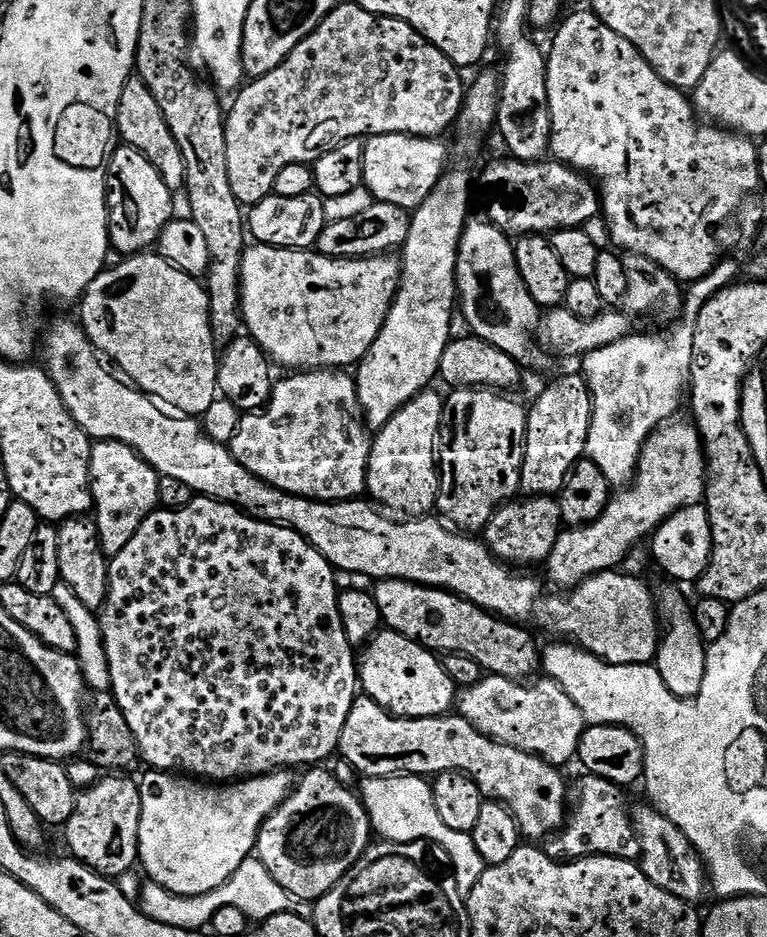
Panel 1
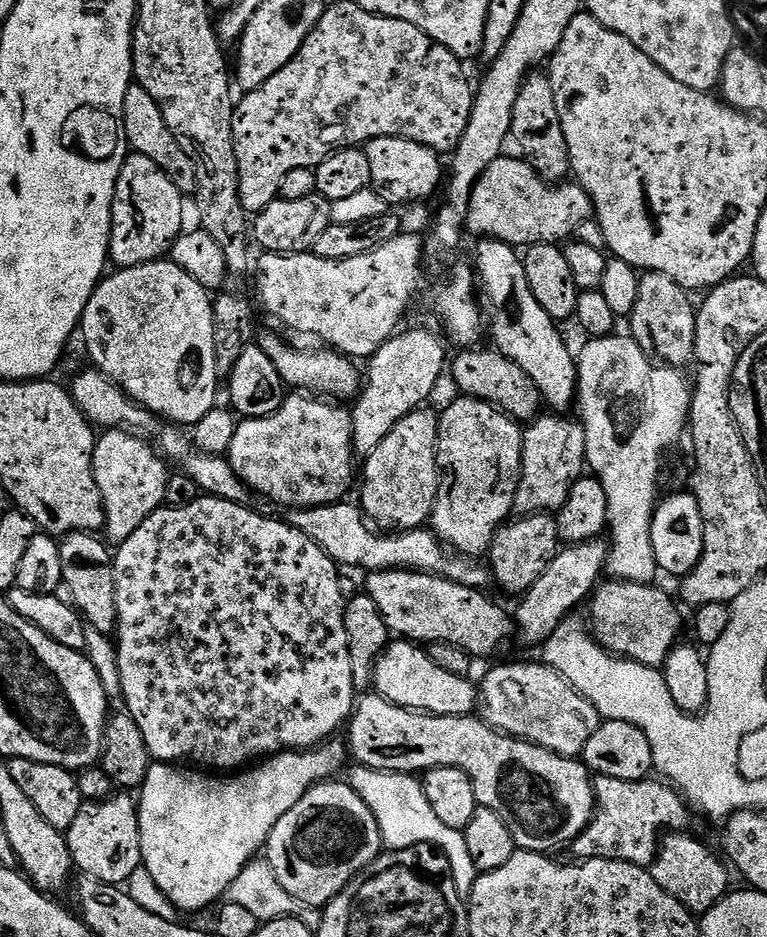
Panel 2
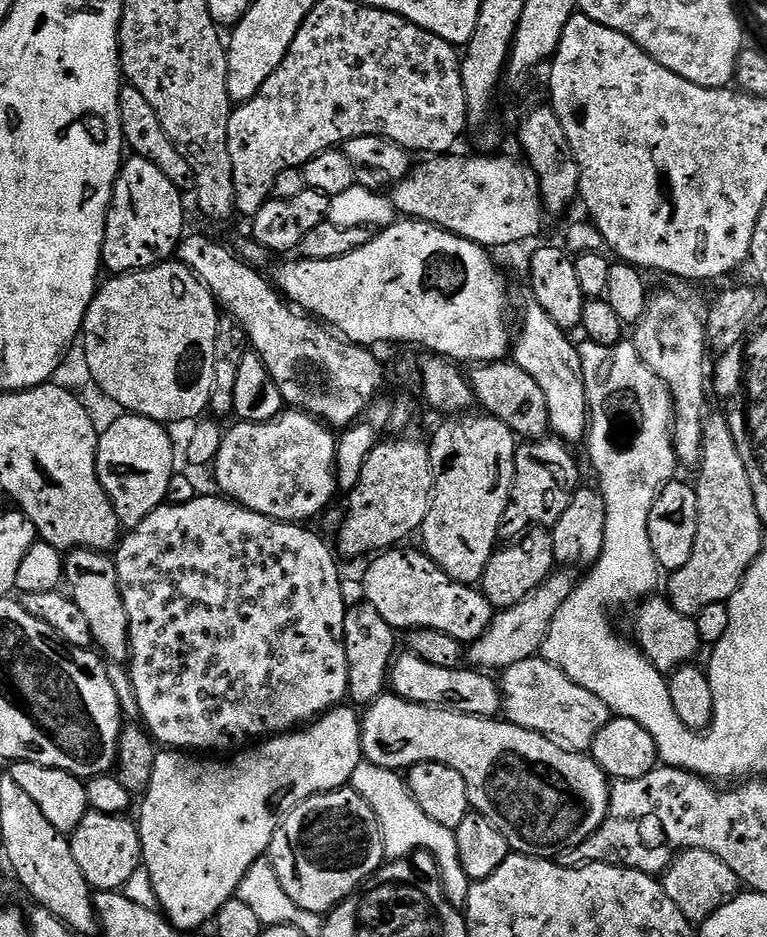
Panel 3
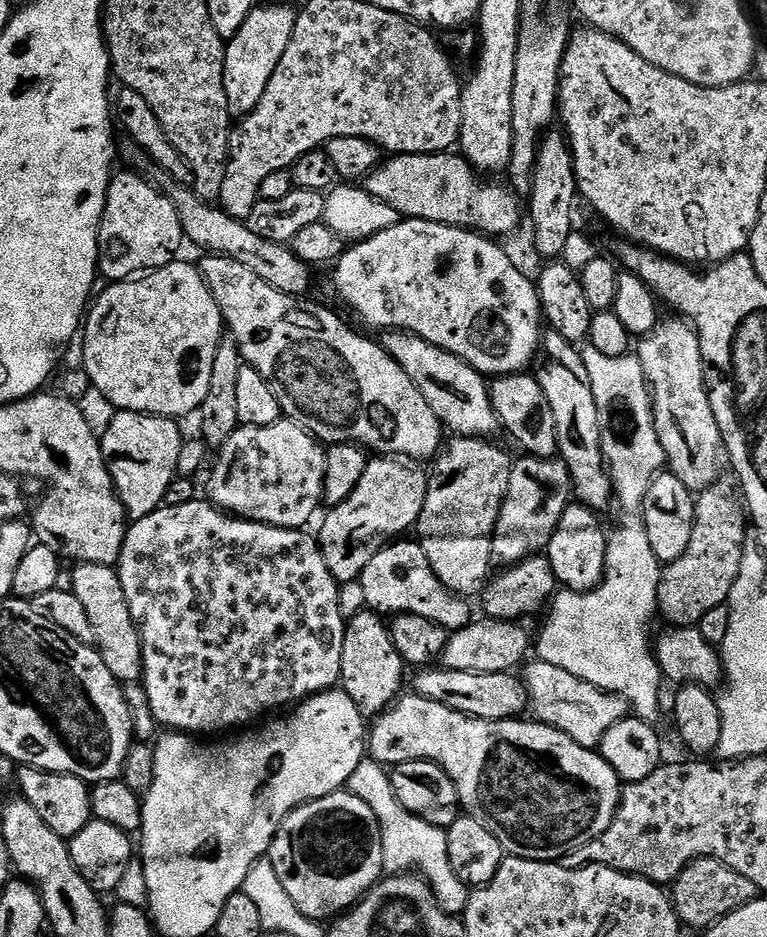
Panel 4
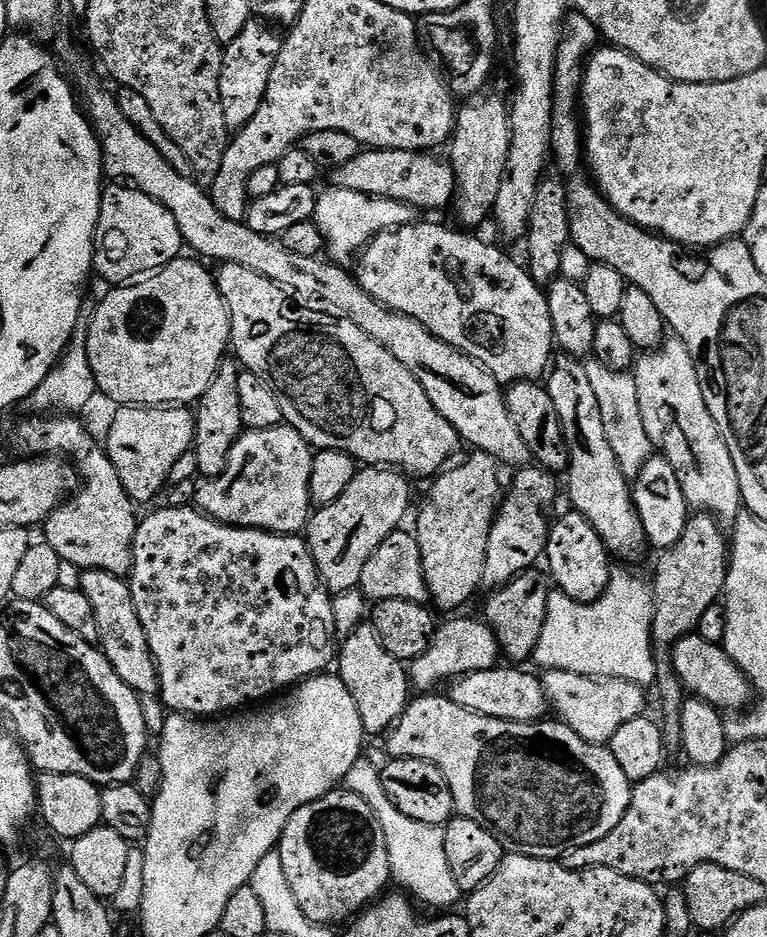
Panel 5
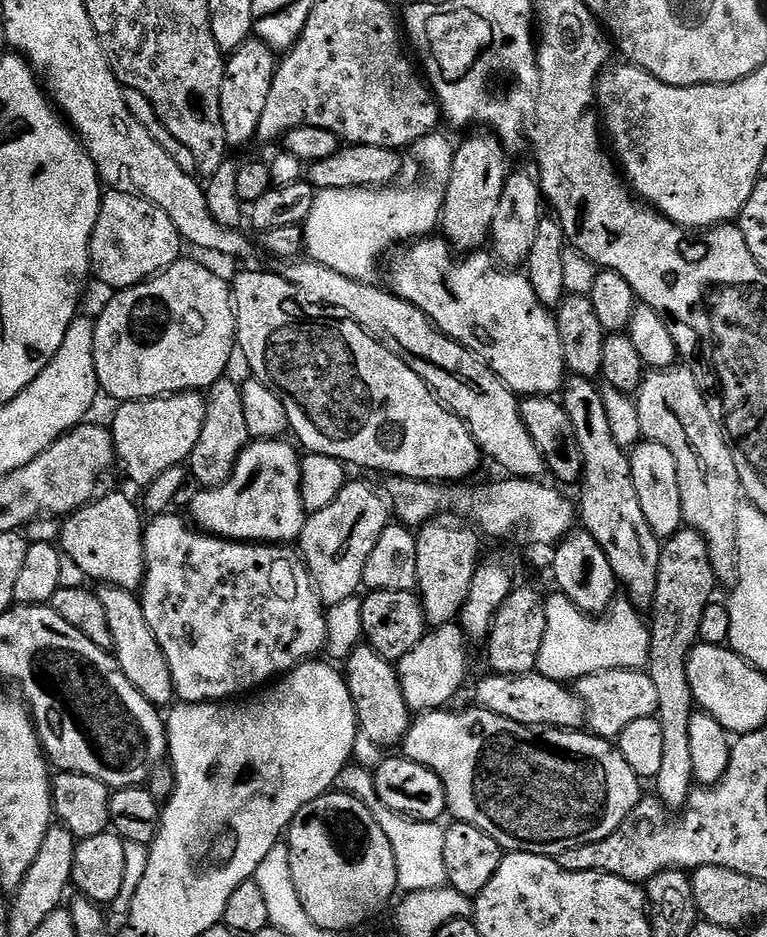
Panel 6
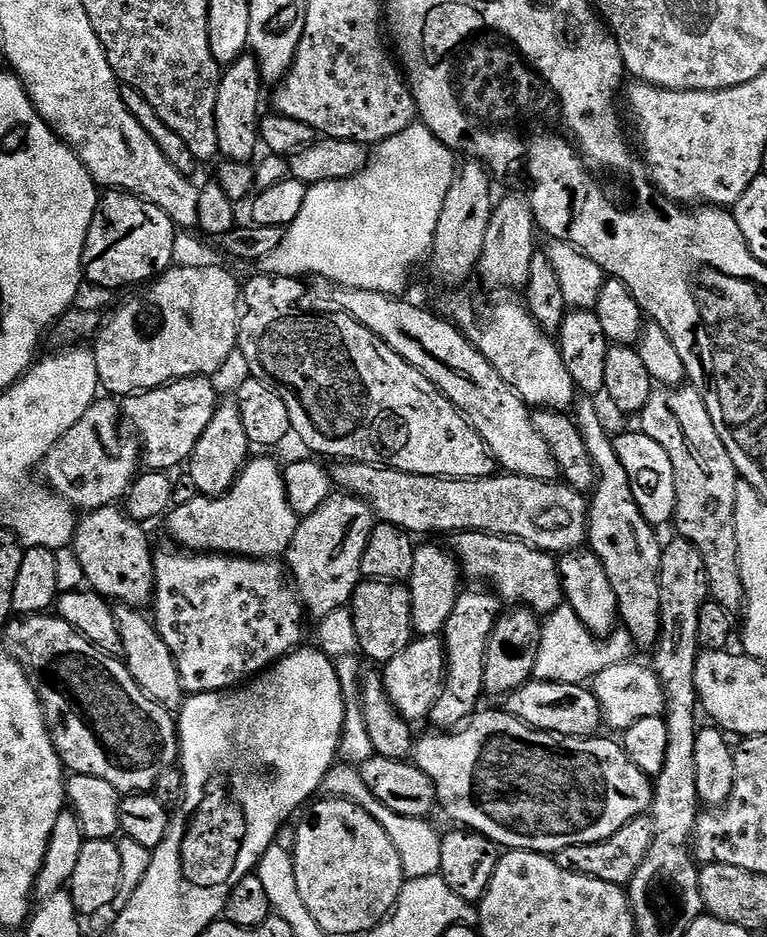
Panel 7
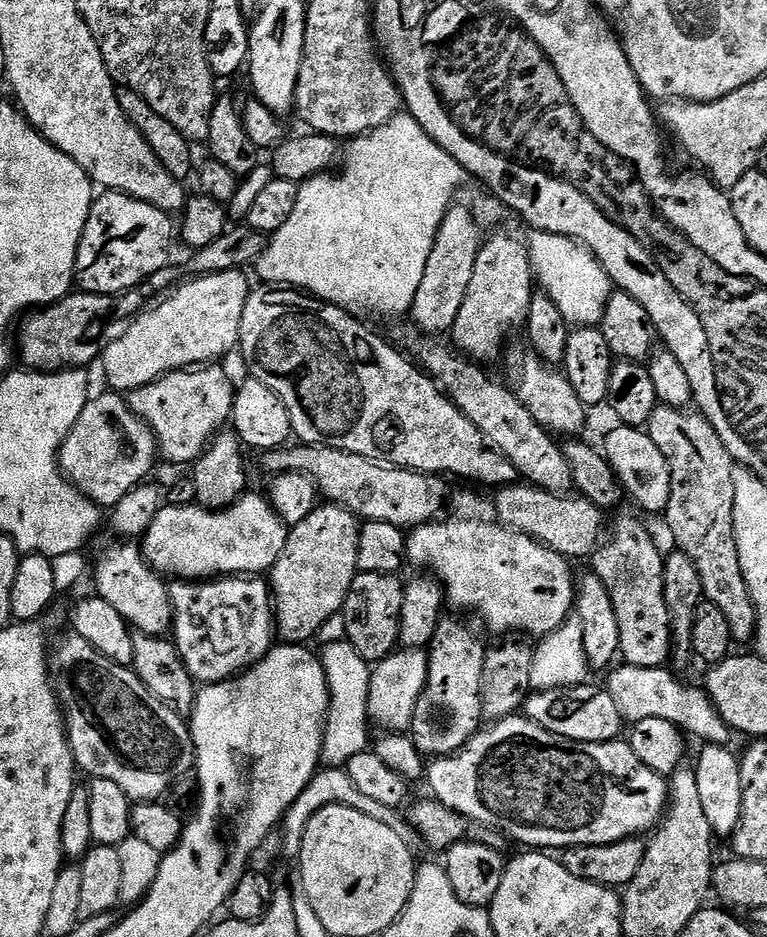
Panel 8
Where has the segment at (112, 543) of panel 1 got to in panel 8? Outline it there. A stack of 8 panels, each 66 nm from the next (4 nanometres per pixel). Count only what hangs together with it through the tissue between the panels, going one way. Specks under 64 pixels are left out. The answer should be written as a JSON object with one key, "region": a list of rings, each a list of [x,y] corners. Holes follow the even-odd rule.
{"region":[[[197,366],[191,370],[167,372],[159,380],[127,393],[130,410],[152,427],[159,455],[163,459],[165,456],[172,464],[191,465],[212,443],[213,436],[232,419],[232,403],[236,397],[234,383],[232,384],[231,378],[222,369],[216,367],[220,366]]]}

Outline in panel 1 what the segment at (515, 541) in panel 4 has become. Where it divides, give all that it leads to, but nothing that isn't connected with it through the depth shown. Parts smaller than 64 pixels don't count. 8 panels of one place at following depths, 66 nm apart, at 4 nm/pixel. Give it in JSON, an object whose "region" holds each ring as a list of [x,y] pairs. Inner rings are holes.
{"region":[[[583,375],[562,376],[528,408],[528,429],[524,461],[520,471],[520,492],[524,496],[555,497],[564,489],[572,467],[585,459],[592,421],[592,395]]]}

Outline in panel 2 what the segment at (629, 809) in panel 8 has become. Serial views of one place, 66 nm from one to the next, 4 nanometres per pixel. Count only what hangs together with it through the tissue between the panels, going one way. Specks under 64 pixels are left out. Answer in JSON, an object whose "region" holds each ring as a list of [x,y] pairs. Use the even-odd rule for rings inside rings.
{"region":[[[364,694],[359,697],[358,703],[355,705],[354,711],[346,725],[347,732],[348,740],[346,739],[346,744],[350,749],[351,759],[353,756],[356,759],[355,763],[365,768],[373,768],[383,772],[407,772],[409,774],[423,774],[430,768],[441,768],[442,766],[461,768],[470,778],[470,782],[474,782],[474,798],[477,805],[494,810],[494,814],[498,814],[502,818],[502,822],[506,822],[506,826],[509,827],[510,838],[514,838],[517,849],[525,852],[552,854],[555,848],[560,848],[563,844],[564,847],[571,845],[572,841],[578,838],[578,834],[582,834],[582,830],[592,821],[592,811],[596,808],[596,790],[593,773],[587,766],[579,759],[551,752],[542,746],[530,743],[529,740],[520,740],[516,736],[507,736],[505,732],[497,732],[495,728],[491,728],[491,726],[484,723],[483,719],[477,718],[475,715],[429,716],[426,712],[414,712],[411,708],[400,708],[396,704],[391,704],[389,700],[383,700],[381,696]]]}

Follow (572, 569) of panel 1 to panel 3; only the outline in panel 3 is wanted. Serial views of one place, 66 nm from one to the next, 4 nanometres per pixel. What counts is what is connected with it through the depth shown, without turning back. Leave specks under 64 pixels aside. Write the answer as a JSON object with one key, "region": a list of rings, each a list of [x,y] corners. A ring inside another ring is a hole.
{"region":[[[553,571],[538,590],[526,594],[518,606],[500,610],[493,615],[490,626],[477,640],[473,640],[466,648],[466,660],[469,665],[480,670],[503,670],[514,666],[514,662],[526,662],[526,658],[539,653],[542,642],[550,630],[550,622],[554,622],[554,614],[558,614],[562,602],[570,598],[574,587],[574,579],[568,572]]]}

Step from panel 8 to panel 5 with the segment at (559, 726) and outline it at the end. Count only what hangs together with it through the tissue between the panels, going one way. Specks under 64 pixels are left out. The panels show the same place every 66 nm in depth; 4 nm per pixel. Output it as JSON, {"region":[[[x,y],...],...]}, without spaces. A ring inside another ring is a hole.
{"region":[[[497,666],[490,670],[472,672],[468,676],[461,676],[459,680],[453,680],[450,684],[450,699],[458,706],[462,706],[471,712],[477,712],[480,716],[489,716],[499,720],[509,720],[519,724],[534,724],[549,715],[550,705],[548,695],[544,692],[544,686],[539,675],[531,676],[523,672],[523,667]]]}

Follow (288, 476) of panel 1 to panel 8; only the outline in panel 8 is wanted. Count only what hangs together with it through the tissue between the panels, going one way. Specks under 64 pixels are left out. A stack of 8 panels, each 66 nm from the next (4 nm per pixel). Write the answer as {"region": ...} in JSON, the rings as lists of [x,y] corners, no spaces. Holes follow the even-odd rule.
{"region":[[[249,490],[221,512],[209,512],[197,503],[186,506],[168,504],[160,508],[154,522],[150,522],[143,534],[142,547],[150,567],[169,577],[172,575],[176,580],[203,582],[225,576],[260,576],[271,573],[282,554],[282,546],[286,546],[289,531],[289,525],[273,510],[267,495],[260,493],[259,496],[255,490]]]}

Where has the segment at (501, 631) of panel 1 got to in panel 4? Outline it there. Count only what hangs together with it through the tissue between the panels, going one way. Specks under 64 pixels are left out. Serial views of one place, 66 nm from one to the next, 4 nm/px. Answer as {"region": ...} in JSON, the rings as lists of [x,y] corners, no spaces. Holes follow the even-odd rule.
{"region":[[[397,538],[385,548],[380,548],[378,554],[370,558],[366,570],[362,570],[358,589],[368,603],[365,605],[381,614],[418,614],[418,618],[430,618],[430,622],[448,629],[449,633],[465,628],[474,619],[472,608],[468,605],[471,603],[442,584],[420,543],[408,539],[412,538]]]}

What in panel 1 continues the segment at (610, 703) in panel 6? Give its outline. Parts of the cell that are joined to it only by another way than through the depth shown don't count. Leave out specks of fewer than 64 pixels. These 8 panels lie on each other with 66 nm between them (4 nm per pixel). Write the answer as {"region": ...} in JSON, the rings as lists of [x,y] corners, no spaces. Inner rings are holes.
{"region":[[[488,674],[474,687],[459,689],[454,708],[483,736],[506,746],[514,746],[514,750],[522,750],[531,756],[540,756],[547,764],[557,766],[577,759],[580,739],[586,727],[582,710],[578,710],[574,698],[570,698],[558,682],[547,678],[521,682]]]}

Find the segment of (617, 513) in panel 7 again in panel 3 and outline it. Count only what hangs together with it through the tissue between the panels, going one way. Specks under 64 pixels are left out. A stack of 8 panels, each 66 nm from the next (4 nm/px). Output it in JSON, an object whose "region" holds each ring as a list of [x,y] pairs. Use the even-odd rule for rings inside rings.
{"region":[[[525,299],[524,304],[524,317],[520,320],[520,332],[518,328],[518,335],[514,340],[514,363],[516,363],[519,368],[526,370],[526,374],[530,374],[530,378],[534,378],[534,382],[538,382],[538,386],[542,386],[542,394],[546,394],[546,410],[548,411],[548,426],[553,437],[559,438],[564,441],[565,444],[569,446],[576,446],[576,443],[583,441],[588,435],[588,421],[590,419],[590,413],[588,411],[588,399],[586,398],[586,386],[584,385],[584,375],[582,374],[582,358],[580,357],[579,347],[574,343],[572,345],[572,340],[565,329],[558,326],[558,322],[554,322],[550,319],[550,314],[546,314],[546,310],[542,310],[542,306],[538,306],[538,302],[534,299]]]}

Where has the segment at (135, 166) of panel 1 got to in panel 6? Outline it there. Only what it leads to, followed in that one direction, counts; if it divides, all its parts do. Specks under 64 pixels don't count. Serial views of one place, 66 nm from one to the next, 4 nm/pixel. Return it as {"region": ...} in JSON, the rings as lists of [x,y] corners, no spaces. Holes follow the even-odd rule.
{"region":[[[108,190],[103,193],[98,222],[92,231],[90,249],[91,271],[102,283],[109,284],[112,290],[123,290],[133,288],[144,280],[151,280],[156,273],[163,272],[165,268],[169,268],[181,259],[180,248],[182,249],[182,241],[174,222],[170,222],[170,218],[166,218],[166,214],[158,210],[158,206],[130,192]]]}

